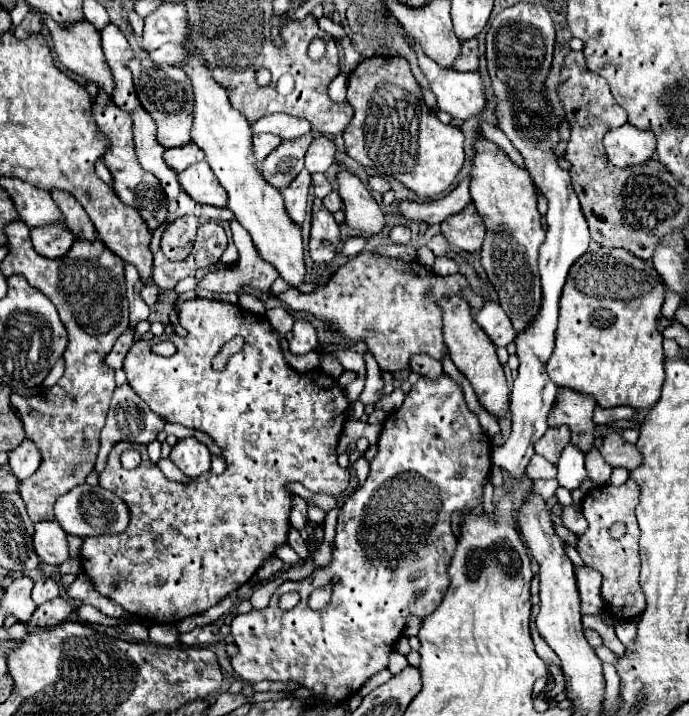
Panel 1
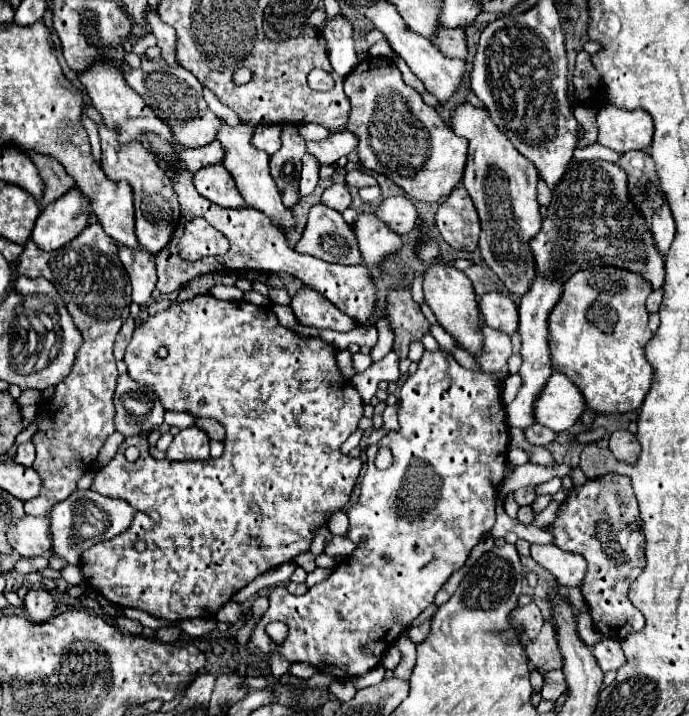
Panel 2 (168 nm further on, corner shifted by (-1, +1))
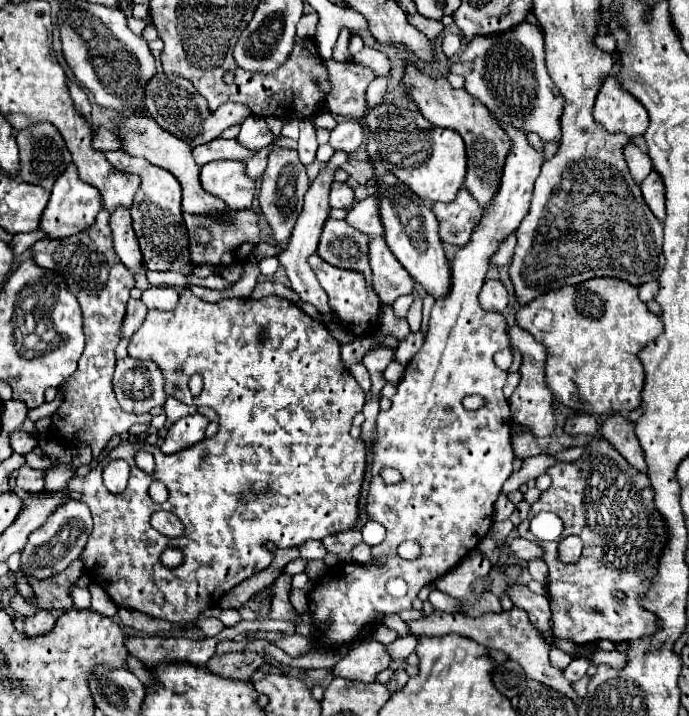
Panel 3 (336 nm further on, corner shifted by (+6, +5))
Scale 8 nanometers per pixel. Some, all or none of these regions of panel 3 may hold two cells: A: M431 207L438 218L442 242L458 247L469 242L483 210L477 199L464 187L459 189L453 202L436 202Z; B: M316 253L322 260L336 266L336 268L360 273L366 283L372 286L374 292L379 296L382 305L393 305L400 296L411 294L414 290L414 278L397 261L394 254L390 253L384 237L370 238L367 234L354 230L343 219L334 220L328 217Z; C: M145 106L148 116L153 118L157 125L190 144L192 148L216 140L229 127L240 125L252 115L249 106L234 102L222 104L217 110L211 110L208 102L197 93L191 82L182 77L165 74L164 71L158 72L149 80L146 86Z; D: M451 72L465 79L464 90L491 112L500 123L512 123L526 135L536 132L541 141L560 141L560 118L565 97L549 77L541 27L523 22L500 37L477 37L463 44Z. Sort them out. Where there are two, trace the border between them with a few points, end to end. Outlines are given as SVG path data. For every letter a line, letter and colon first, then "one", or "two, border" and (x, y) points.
A: one
B: two, border (370, 238), (368, 261), (372, 285)
C: one
D: one

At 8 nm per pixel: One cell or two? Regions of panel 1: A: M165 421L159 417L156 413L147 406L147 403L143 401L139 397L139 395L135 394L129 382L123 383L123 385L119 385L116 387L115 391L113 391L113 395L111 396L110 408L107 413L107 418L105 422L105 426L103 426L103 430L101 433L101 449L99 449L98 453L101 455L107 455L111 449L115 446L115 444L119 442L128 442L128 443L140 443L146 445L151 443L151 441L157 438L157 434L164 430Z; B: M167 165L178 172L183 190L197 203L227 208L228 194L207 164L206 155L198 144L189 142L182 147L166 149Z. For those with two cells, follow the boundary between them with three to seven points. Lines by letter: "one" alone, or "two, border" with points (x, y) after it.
A: one
B: two, border (206, 160), (192, 163), (178, 172)

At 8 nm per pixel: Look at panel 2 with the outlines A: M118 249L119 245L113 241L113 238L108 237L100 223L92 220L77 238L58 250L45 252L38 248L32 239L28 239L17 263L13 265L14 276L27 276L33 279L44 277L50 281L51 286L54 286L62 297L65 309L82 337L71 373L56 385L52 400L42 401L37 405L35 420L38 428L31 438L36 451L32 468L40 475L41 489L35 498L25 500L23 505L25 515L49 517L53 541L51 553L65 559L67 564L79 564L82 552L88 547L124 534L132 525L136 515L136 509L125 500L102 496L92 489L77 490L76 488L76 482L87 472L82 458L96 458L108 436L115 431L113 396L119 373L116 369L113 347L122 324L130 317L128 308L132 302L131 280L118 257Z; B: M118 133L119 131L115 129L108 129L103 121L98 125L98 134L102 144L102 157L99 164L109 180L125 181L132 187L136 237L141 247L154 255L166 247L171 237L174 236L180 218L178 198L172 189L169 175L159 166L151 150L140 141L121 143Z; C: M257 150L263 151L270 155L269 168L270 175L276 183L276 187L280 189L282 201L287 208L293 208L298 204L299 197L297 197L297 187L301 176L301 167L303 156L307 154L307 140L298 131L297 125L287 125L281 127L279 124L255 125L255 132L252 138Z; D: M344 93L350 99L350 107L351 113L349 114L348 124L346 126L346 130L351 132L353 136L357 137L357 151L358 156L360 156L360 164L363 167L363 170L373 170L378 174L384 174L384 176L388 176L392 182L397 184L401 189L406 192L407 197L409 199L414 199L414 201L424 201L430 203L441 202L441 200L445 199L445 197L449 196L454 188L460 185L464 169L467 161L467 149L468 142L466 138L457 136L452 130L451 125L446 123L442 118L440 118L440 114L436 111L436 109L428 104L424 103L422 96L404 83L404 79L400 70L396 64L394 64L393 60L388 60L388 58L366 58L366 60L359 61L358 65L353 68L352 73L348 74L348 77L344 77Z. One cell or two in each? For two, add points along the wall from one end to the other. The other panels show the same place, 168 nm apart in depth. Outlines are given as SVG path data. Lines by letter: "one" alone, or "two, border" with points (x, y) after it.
A: two, border (76, 490), (58, 501), (51, 508), (49, 516)
B: one
C: two, border (281, 127), (280, 147), (270, 155)
D: one

